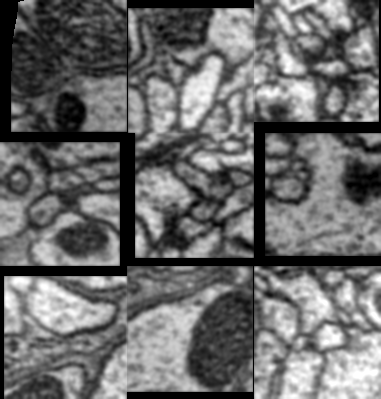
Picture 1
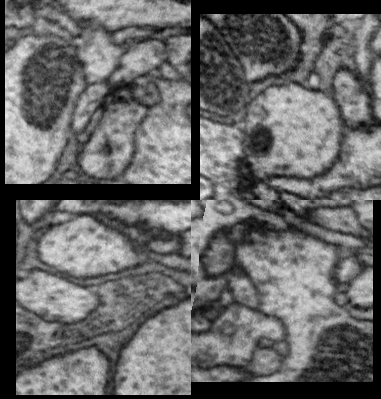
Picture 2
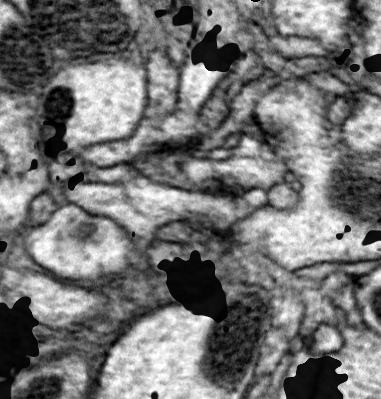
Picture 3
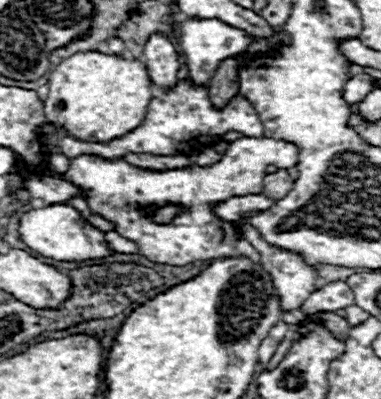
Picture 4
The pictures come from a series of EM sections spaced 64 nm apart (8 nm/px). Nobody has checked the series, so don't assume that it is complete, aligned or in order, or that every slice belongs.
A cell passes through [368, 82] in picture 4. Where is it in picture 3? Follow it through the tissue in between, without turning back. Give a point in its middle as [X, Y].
[338, 112]

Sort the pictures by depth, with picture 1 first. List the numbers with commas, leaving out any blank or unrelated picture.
1, 3, 2, 4

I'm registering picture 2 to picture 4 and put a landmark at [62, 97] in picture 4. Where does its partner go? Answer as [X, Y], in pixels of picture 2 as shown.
[261, 128]

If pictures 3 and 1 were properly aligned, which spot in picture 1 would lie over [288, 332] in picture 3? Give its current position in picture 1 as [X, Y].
[286, 330]

